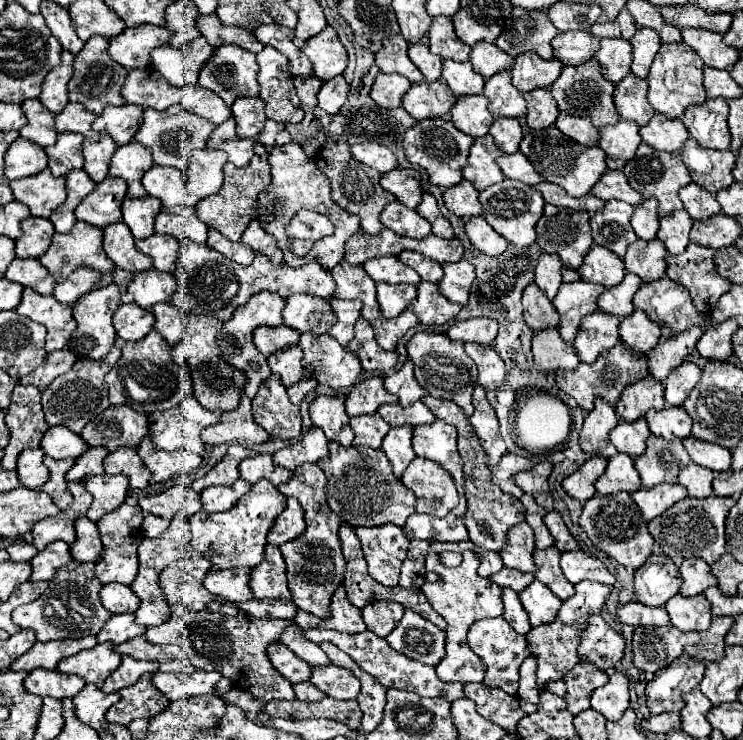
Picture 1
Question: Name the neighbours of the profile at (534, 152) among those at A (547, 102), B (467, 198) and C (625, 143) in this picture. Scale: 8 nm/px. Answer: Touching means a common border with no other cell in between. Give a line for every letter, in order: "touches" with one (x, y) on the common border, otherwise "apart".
A: touches (543, 128)
B: apart
C: touches (605, 156)

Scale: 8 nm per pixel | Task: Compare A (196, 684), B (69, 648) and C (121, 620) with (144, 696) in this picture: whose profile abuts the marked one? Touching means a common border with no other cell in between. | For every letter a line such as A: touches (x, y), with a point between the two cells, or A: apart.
A: touches (158, 689)
B: apart
C: apart

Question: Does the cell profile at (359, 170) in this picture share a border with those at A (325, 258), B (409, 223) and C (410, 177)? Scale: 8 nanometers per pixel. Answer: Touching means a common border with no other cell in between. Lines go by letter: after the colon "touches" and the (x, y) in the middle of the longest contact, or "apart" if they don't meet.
A: touches (331, 196)
B: touches (381, 212)
C: touches (385, 189)

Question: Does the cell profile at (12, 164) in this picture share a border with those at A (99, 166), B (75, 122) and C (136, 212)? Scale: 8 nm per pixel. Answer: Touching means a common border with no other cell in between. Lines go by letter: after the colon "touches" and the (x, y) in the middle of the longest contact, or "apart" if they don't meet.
A: apart
B: apart
C: apart

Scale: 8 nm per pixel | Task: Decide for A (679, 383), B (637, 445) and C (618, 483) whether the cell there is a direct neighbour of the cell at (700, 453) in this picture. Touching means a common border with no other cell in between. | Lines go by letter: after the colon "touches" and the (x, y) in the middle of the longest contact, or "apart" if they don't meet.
A: apart
B: apart
C: apart

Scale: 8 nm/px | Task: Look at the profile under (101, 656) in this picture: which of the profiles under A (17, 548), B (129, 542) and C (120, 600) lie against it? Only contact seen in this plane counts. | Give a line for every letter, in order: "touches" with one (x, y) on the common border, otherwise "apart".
A: apart
B: apart
C: apart

